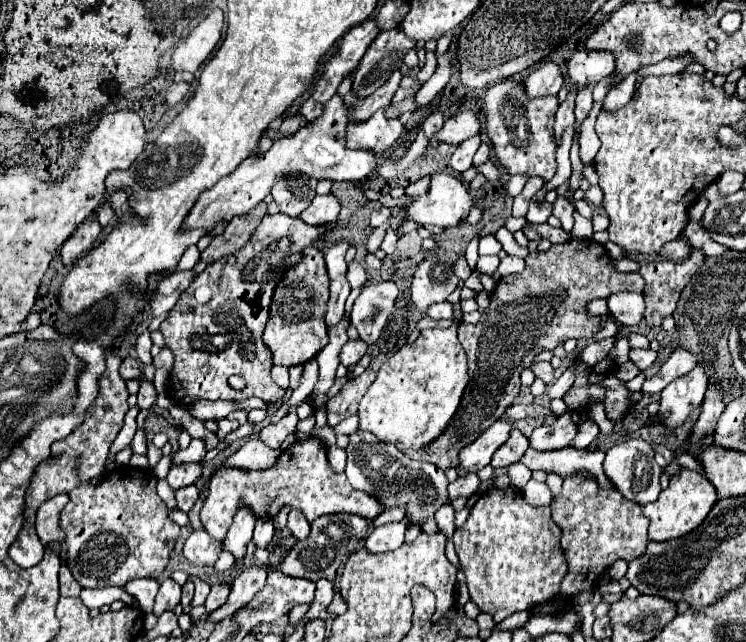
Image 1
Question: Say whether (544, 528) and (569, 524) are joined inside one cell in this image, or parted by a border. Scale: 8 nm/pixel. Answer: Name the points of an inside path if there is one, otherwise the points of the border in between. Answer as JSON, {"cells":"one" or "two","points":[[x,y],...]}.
{"cells":"two","points":[[561,581],[564,579],[565,573],[567,573],[567,564],[564,553],[560,548],[561,530],[552,520],[550,506]]}

